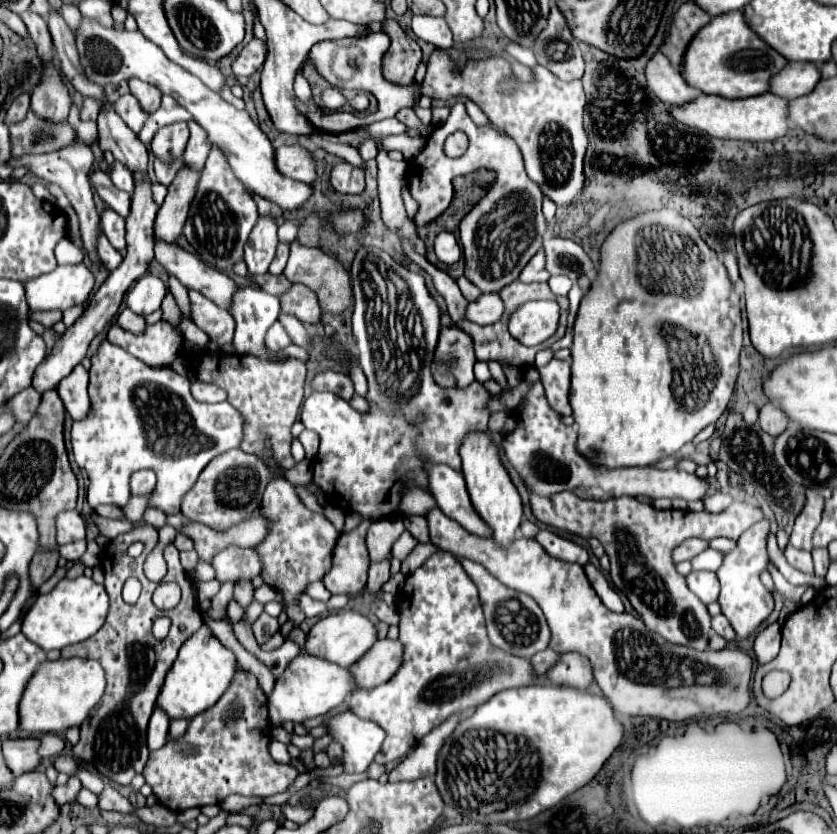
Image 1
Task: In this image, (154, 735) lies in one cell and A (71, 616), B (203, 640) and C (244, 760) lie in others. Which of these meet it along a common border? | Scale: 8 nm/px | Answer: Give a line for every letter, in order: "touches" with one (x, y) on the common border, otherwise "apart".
A: apart
B: touches (164, 711)
C: touches (161, 746)

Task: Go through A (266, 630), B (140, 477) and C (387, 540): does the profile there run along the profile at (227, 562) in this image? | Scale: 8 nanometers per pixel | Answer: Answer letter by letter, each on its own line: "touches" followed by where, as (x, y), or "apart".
A: apart
B: apart
C: apart

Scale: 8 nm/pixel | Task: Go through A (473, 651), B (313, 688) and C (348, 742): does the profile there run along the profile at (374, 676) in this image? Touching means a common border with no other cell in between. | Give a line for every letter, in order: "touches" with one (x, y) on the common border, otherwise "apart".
A: touches (393, 674)
B: touches (353, 677)
C: apart

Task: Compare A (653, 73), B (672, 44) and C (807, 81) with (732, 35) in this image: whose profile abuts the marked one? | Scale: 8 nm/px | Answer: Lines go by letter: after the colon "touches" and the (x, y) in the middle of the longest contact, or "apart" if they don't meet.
A: touches (688, 83)
B: touches (691, 40)
C: touches (776, 75)

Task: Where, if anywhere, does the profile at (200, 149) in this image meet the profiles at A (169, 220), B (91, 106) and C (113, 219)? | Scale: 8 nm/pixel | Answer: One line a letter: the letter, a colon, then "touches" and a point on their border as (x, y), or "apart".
A: touches (191, 168)
B: apart
C: apart

